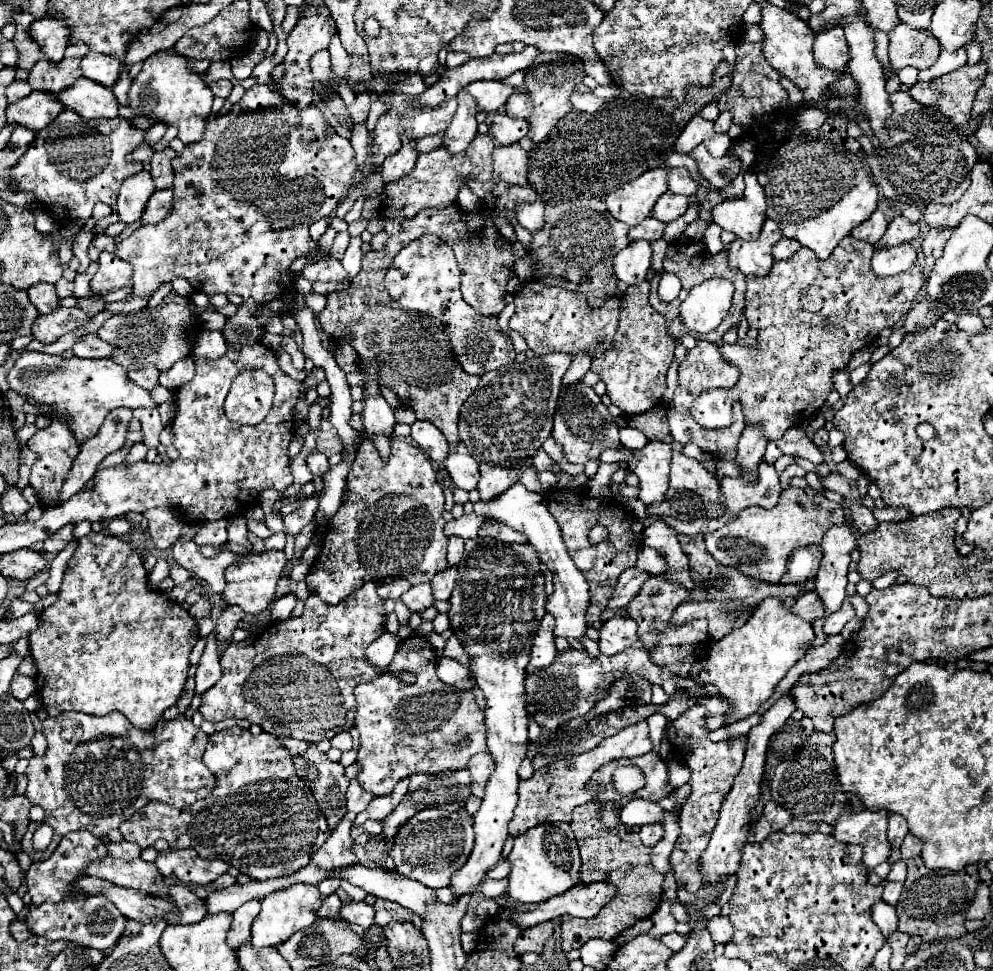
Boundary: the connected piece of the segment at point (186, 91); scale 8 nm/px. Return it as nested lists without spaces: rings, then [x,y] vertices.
[[[160,51],[144,61],[142,71],[132,81],[128,99],[130,107],[140,115],[154,117],[166,125],[176,125],[180,129],[178,137],[188,145],[202,139],[206,117],[212,113],[210,107],[214,93],[198,73],[190,71],[186,57],[178,55],[176,51]]]

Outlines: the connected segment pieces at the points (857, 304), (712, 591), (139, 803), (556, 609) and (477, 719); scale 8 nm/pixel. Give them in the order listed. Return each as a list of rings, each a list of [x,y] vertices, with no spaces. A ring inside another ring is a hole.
[[[848,235],[832,251],[830,259],[820,261],[810,249],[802,247],[786,261],[774,261],[772,271],[766,277],[746,275],[746,319],[758,329],[758,347],[730,345],[724,341],[716,343],[722,357],[740,369],[742,385],[734,385],[730,391],[724,391],[722,397],[698,397],[690,407],[694,421],[706,429],[728,427],[734,401],[742,403],[746,423],[762,425],[768,441],[776,441],[786,429],[810,421],[814,411],[824,405],[828,393],[834,389],[832,375],[846,367],[852,353],[866,347],[866,343],[872,345],[884,327],[894,327],[898,319],[910,311],[914,297],[924,285],[924,273],[918,265],[894,277],[876,277],[870,269],[870,257],[872,245]]]
[[[680,535],[678,539],[682,543],[684,553],[690,559],[690,569],[694,571],[692,579],[698,583],[698,589],[694,589],[692,597],[674,611],[670,625],[686,623],[690,619],[706,619],[710,637],[714,641],[718,641],[718,639],[722,639],[722,635],[728,635],[734,627],[742,627],[742,623],[746,623],[746,619],[750,617],[750,611],[754,611],[754,607],[762,599],[766,599],[766,597],[786,599],[786,597],[798,597],[802,593],[798,585],[780,585],[780,583],[766,583],[766,581],[750,579],[750,577],[742,575],[740,571],[734,571],[732,567],[720,565],[718,561],[712,559],[712,555],[708,551],[704,551],[700,537],[696,537],[696,541],[700,541],[700,543],[696,543],[684,535]]]
[[[64,711],[56,717],[48,717],[42,721],[42,733],[48,739],[48,749],[44,755],[34,755],[28,761],[26,777],[28,777],[28,789],[26,797],[32,805],[40,805],[44,809],[44,823],[54,827],[52,843],[46,851],[36,853],[32,849],[32,835],[38,827],[38,823],[30,823],[28,831],[22,837],[22,851],[30,855],[30,859],[46,861],[52,851],[58,847],[60,839],[70,831],[90,831],[98,839],[108,835],[110,829],[118,829],[122,821],[130,819],[140,807],[144,807],[150,801],[162,801],[172,807],[188,807],[206,795],[210,795],[216,787],[214,773],[204,765],[202,755],[208,743],[208,735],[194,727],[192,721],[188,721],[184,715],[176,717],[174,721],[160,719],[154,729],[138,729],[134,727],[122,713],[108,713],[104,717],[90,717],[86,713],[76,711]]]
[[[514,483],[512,487],[508,487],[506,491],[502,491],[502,495],[494,497],[492,501],[478,501],[474,503],[474,511],[478,515],[484,515],[486,519],[494,519],[500,523],[510,525],[512,529],[516,529],[518,533],[524,533],[530,541],[530,545],[536,547],[536,553],[540,557],[540,561],[552,571],[554,575],[554,593],[548,597],[546,601],[546,611],[554,615],[556,619],[556,627],[554,627],[554,635],[566,637],[566,639],[578,639],[586,633],[586,607],[590,605],[590,597],[588,597],[588,583],[582,575],[582,571],[576,569],[574,561],[570,559],[562,537],[560,537],[560,527],[554,521],[554,517],[548,513],[546,507],[546,497],[540,493],[532,493],[528,491],[522,483]]]
[[[412,635],[404,639],[388,665],[388,671],[378,675],[374,681],[360,683],[354,691],[356,695],[356,719],[354,725],[360,731],[360,749],[358,749],[358,783],[372,795],[388,795],[396,787],[398,781],[414,775],[414,773],[438,773],[438,771],[458,771],[466,768],[472,755],[486,751],[486,727],[484,727],[484,711],[478,707],[474,699],[474,691],[458,691],[444,685],[436,675],[436,651],[430,641],[422,635]],[[400,673],[412,673],[416,677],[414,683],[404,683]],[[470,737],[470,747],[462,751],[454,751],[454,743]]]

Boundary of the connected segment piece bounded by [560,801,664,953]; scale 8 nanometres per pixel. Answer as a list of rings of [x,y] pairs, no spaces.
[[[590,801],[590,803],[584,803],[582,807],[576,807],[572,813],[570,825],[576,835],[580,857],[582,857],[580,883],[602,881],[602,883],[614,885],[616,895],[592,919],[564,915],[562,925],[560,925],[560,929],[562,929],[560,949],[564,953],[570,953],[572,949],[580,949],[586,941],[590,941],[594,937],[610,941],[616,933],[634,925],[638,919],[650,917],[662,901],[664,875],[654,871],[654,867],[650,863],[650,849],[644,847],[638,839],[638,827],[626,827],[620,823],[618,827],[606,829],[604,823],[600,821],[602,805],[604,803],[600,803],[600,801]]]

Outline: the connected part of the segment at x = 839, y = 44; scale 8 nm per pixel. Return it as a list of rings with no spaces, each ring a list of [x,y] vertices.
[[[832,27],[826,31],[820,31],[814,41],[814,59],[818,67],[824,67],[828,71],[846,71],[848,67],[848,45],[844,37],[842,27]]]

